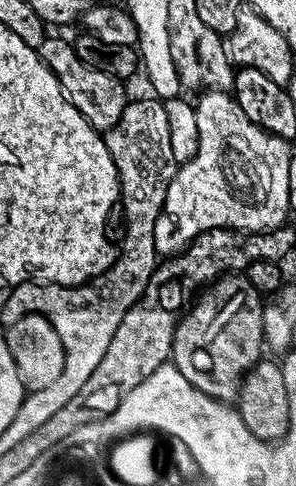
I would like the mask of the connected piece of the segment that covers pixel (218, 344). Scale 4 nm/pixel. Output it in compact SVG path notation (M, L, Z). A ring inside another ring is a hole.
M244 274L219 278L213 279L192 309L177 319L170 360L190 386L215 400L232 402L239 397L245 374L262 359L266 348L262 330L264 300Z

